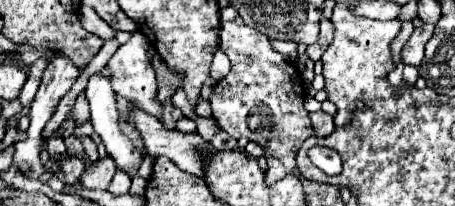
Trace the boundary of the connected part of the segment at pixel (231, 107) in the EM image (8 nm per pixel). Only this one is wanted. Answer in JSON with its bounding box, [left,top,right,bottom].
[211,18,315,186]

